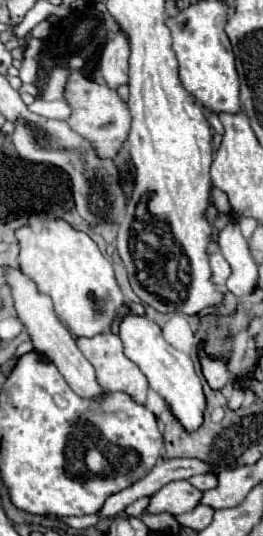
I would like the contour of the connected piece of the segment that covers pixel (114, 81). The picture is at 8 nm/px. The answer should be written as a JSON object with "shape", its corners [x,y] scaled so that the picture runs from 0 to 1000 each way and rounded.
{"shape":[[[437,62],[437,69],[399,84],[384,103],[384,140],[399,147],[399,159],[414,166],[445,166],[460,159],[483,159],[483,110],[490,110],[490,76],[460,69],[460,62]]]}

